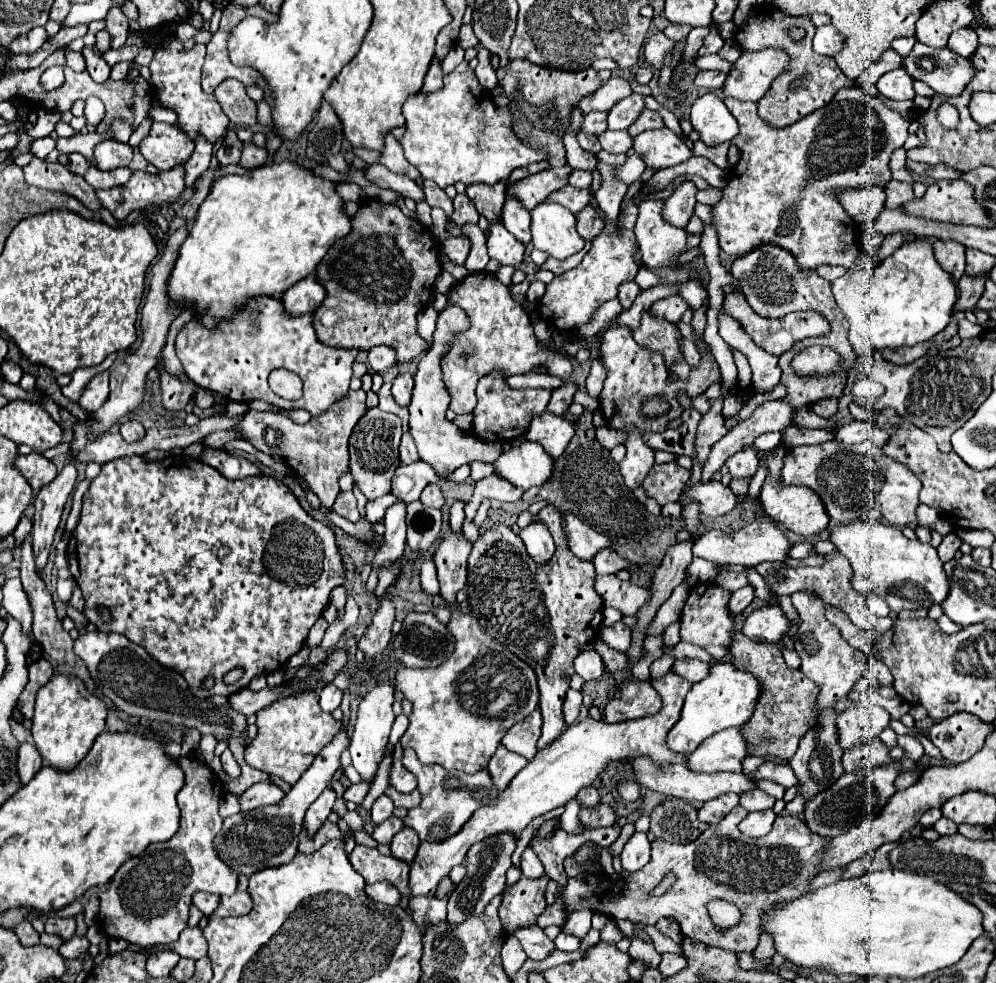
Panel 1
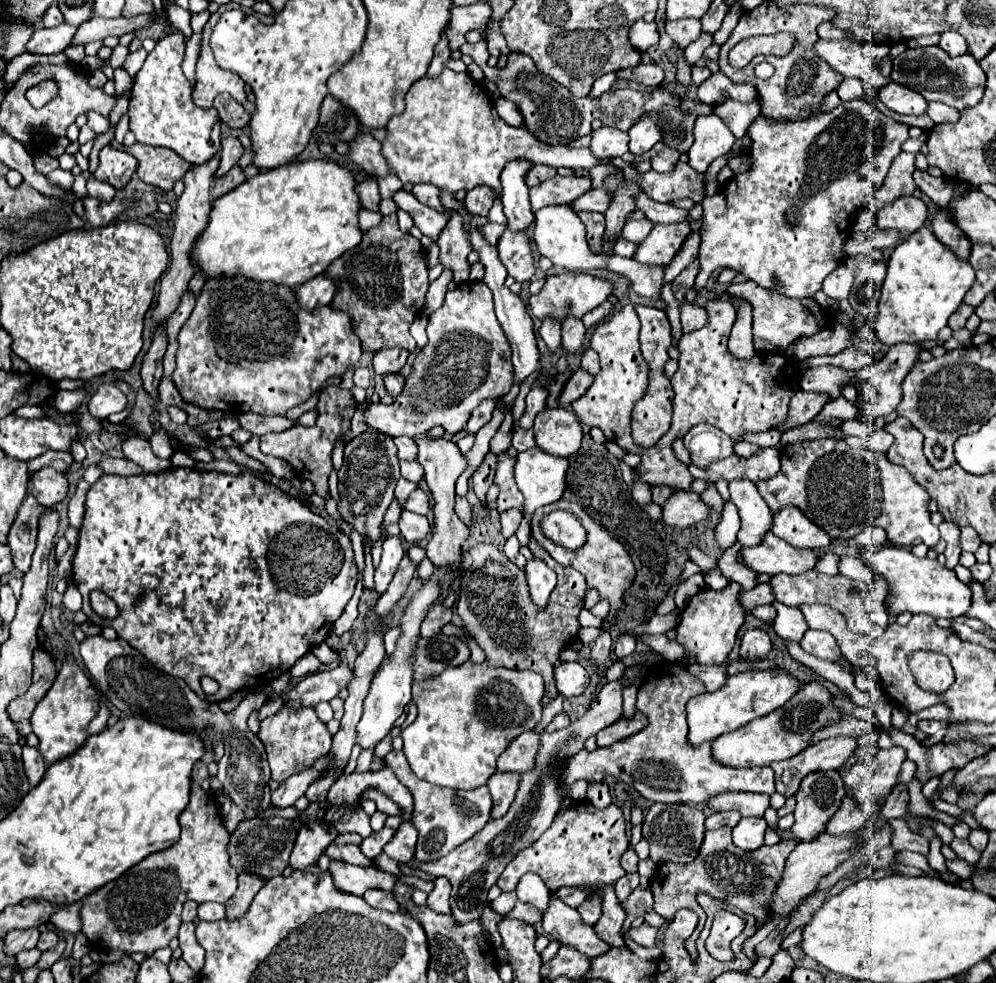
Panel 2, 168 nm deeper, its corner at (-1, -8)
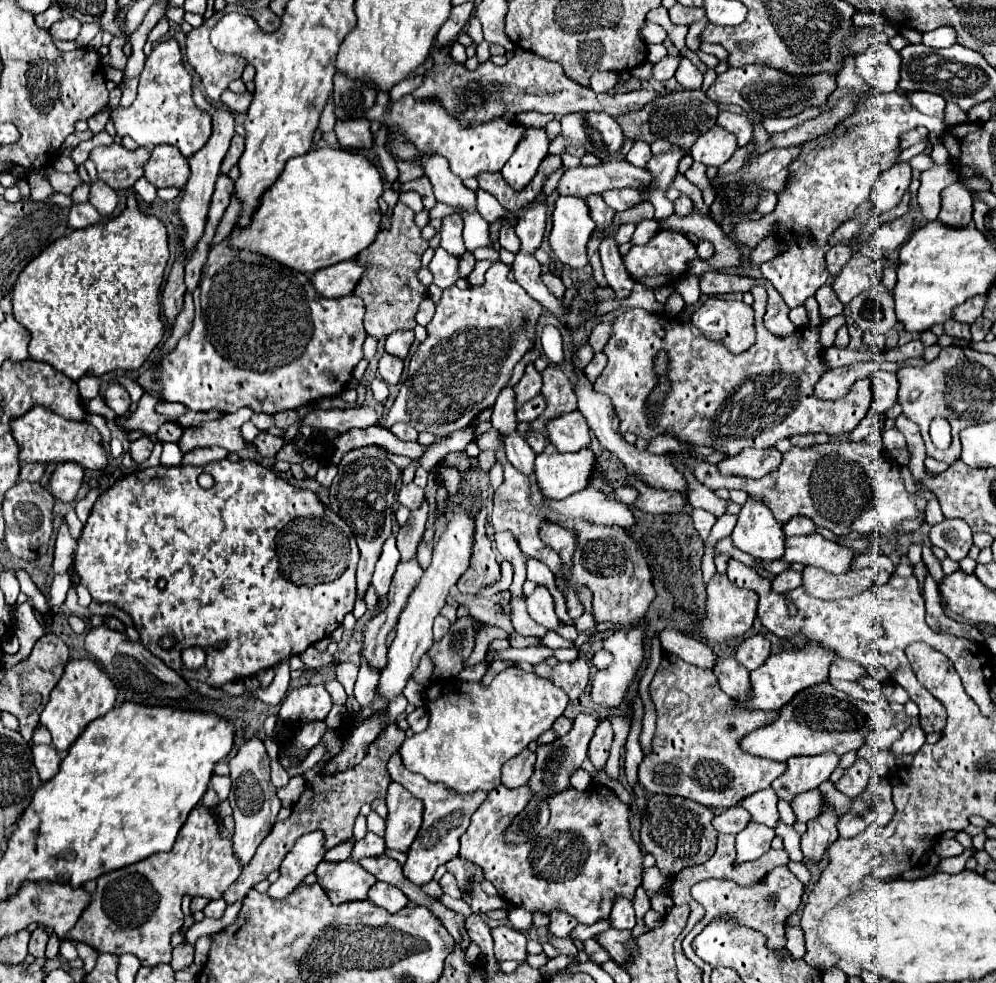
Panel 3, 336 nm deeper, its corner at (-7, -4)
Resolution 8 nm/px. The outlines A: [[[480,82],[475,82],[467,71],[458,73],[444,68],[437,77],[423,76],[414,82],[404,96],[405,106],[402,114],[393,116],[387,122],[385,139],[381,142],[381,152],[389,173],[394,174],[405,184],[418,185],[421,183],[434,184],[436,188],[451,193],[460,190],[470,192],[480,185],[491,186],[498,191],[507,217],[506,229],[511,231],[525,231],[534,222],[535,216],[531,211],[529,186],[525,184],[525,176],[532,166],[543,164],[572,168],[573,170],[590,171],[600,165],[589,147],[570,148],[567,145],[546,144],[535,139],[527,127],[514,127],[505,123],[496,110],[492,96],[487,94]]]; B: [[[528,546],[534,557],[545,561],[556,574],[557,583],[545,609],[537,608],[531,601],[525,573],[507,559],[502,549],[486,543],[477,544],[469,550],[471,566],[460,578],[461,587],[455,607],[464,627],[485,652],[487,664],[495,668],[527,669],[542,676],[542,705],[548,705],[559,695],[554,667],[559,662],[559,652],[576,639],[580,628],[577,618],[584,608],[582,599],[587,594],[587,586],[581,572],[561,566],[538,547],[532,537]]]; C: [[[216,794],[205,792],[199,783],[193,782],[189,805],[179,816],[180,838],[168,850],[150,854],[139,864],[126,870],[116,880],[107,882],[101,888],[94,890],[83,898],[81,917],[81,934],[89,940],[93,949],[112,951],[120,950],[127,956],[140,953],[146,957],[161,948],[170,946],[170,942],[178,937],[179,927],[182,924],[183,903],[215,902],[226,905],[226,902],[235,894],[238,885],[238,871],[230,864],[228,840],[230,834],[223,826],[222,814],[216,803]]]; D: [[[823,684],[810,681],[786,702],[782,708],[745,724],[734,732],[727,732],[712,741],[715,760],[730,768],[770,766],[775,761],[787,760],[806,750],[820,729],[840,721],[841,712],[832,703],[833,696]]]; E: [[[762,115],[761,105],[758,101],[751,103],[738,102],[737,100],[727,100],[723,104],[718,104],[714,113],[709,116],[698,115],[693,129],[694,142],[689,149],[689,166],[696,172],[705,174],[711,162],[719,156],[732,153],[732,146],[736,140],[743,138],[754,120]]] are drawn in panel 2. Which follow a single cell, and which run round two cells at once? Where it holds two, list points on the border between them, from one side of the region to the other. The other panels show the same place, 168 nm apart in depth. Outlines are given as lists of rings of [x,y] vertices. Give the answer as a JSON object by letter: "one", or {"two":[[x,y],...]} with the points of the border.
{"A":{"two":[[533,164],[526,158],[512,159],[501,170],[499,177],[501,190],[499,194]]},"B":"one","C":"one","D":"one","E":{"two":[[713,113],[726,126],[737,139]]}}

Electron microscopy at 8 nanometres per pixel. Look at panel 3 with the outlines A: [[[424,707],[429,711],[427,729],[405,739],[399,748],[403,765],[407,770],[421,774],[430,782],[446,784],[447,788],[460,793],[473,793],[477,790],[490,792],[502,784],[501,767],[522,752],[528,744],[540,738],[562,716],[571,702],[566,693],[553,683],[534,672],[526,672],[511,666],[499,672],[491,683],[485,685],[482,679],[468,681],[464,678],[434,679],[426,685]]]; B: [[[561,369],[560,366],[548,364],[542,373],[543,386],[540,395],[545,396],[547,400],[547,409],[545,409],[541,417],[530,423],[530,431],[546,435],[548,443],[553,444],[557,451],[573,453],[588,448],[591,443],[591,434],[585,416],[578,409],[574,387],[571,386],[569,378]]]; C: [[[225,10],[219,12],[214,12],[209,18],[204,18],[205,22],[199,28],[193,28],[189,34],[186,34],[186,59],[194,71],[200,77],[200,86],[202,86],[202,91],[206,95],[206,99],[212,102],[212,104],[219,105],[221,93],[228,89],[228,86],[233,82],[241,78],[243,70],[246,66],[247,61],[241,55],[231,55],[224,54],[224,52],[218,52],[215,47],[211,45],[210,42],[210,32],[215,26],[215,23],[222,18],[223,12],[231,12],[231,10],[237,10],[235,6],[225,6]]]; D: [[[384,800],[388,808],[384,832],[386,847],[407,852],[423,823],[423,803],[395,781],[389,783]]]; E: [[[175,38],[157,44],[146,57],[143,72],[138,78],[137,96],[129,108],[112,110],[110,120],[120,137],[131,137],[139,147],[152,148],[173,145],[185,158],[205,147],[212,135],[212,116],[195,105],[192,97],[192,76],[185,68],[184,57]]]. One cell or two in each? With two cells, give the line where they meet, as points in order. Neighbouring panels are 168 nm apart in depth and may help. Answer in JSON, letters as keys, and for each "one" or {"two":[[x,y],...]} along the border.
{"A":"one","B":{"two":[[577,409],[551,417],[544,424],[546,434]]},"C":"one","D":"one","E":"one"}

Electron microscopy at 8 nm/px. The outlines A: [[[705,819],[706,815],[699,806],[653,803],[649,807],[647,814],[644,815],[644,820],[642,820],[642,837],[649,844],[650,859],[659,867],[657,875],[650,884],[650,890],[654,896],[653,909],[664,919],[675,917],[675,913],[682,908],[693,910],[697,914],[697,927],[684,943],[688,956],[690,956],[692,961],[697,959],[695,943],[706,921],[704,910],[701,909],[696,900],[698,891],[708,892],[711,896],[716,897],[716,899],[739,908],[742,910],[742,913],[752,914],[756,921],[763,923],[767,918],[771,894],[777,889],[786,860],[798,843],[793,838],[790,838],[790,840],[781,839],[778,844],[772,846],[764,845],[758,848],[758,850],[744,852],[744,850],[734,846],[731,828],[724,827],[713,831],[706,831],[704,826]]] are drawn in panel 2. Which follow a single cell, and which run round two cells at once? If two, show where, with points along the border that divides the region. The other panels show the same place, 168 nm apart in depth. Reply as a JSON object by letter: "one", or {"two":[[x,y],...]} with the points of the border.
{"A":{"two":[[705,830],[698,853],[693,860],[689,863],[666,862],[658,866]]}}

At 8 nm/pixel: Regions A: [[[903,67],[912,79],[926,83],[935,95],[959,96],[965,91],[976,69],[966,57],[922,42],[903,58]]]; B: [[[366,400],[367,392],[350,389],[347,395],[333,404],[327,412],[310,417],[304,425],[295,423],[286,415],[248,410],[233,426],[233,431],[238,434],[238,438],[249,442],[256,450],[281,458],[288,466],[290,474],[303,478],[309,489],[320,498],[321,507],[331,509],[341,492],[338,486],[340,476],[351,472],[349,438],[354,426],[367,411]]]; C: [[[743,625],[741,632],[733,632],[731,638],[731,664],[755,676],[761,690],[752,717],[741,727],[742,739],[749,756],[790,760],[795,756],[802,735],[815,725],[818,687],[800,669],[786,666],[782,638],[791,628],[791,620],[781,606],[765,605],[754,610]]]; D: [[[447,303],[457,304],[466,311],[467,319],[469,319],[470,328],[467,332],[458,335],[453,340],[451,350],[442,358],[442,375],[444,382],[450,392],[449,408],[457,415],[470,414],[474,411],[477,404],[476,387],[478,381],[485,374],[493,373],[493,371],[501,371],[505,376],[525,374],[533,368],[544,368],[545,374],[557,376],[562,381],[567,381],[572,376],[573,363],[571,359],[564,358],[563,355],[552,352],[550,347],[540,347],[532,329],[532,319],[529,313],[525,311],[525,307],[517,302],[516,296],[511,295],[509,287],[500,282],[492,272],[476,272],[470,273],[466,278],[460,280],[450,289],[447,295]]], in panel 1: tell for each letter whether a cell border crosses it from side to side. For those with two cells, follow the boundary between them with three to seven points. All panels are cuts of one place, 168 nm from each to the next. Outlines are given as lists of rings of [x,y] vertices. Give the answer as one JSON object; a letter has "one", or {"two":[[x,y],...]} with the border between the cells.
{"A":"one","B":"one","C":{"two":[[741,632],[755,641],[781,641]]},"D":"one"}

